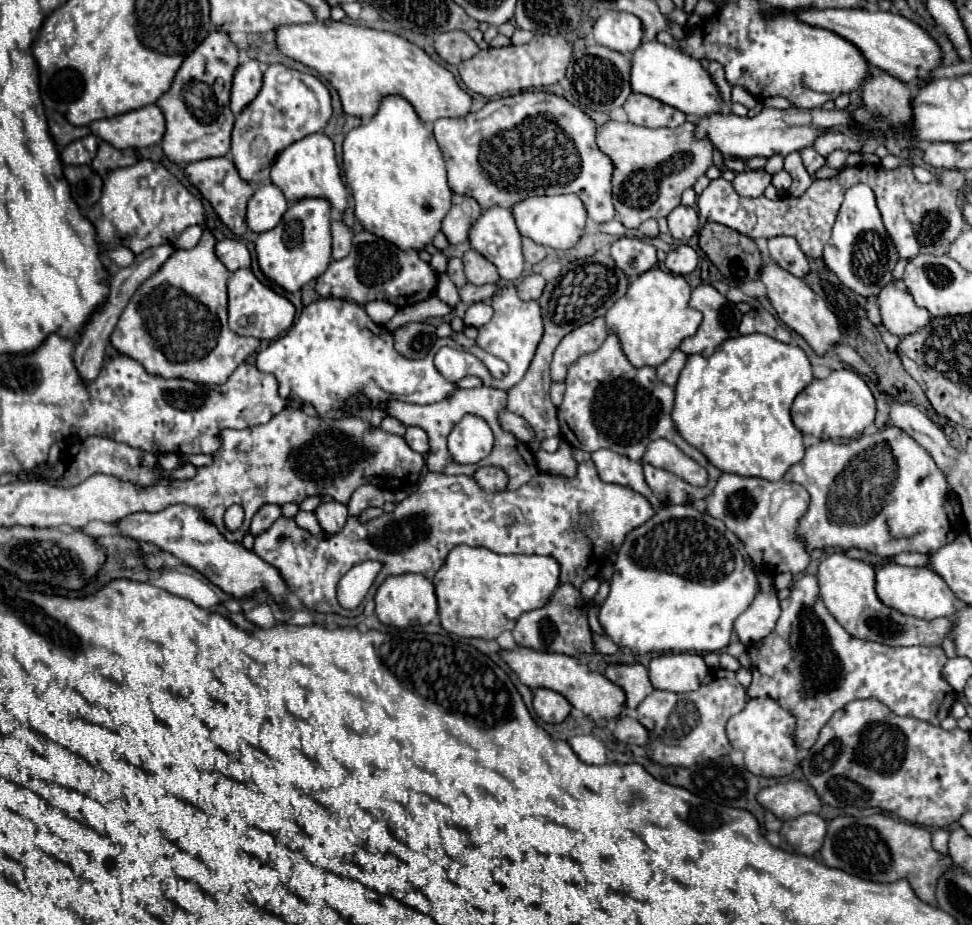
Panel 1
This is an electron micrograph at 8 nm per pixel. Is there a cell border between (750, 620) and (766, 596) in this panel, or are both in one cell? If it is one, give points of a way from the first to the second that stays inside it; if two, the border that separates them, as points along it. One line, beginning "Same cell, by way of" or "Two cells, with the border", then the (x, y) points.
Same cell, by way of (758, 609)

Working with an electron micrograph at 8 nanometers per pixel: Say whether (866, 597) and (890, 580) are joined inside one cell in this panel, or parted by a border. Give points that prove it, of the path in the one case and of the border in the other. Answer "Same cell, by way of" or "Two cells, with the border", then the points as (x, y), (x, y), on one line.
Two cells, with the border (876, 566), (876, 592), (878, 593), (878, 598), (886, 606), (894, 608), (894, 610), (898, 610), (902, 614), (923, 618), (924, 620), (953, 617)

